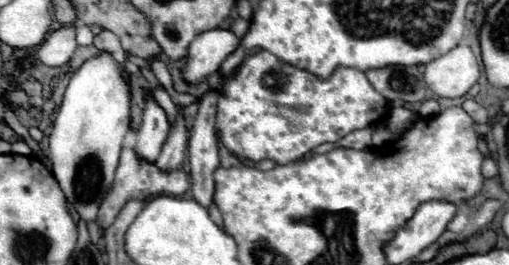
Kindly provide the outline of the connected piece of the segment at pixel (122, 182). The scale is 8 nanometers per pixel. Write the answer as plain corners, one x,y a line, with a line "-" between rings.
122,149
120,163
116,169
114,187
110,189
110,195
106,195
106,203
102,203
102,211
98,213
98,225
104,229
110,227
114,223
116,215
122,211
122,207
130,199
144,201
144,199
154,197
154,195
182,195
188,187
190,187
190,177
182,169
164,171
156,163
148,163
146,159
142,159
134,149

